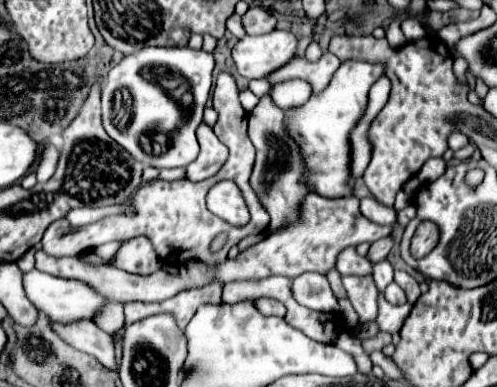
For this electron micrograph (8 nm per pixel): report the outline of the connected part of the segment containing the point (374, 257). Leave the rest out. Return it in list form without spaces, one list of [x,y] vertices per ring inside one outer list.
[[[387,237],[387,239],[381,239],[381,241],[375,241],[375,243],[371,245],[369,253],[367,253],[367,259],[369,259],[371,263],[383,261],[383,259],[387,257],[387,253],[391,251],[391,247],[393,247],[393,239],[391,239],[391,237]]]

